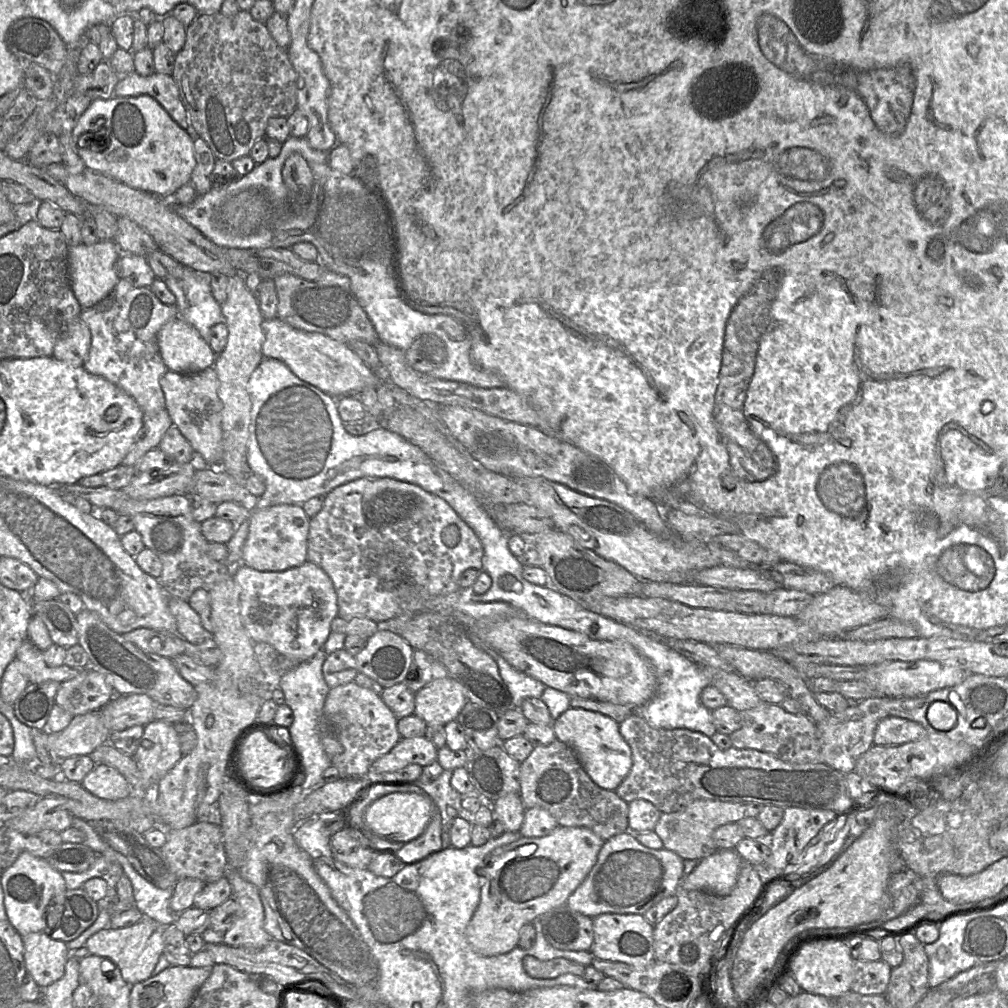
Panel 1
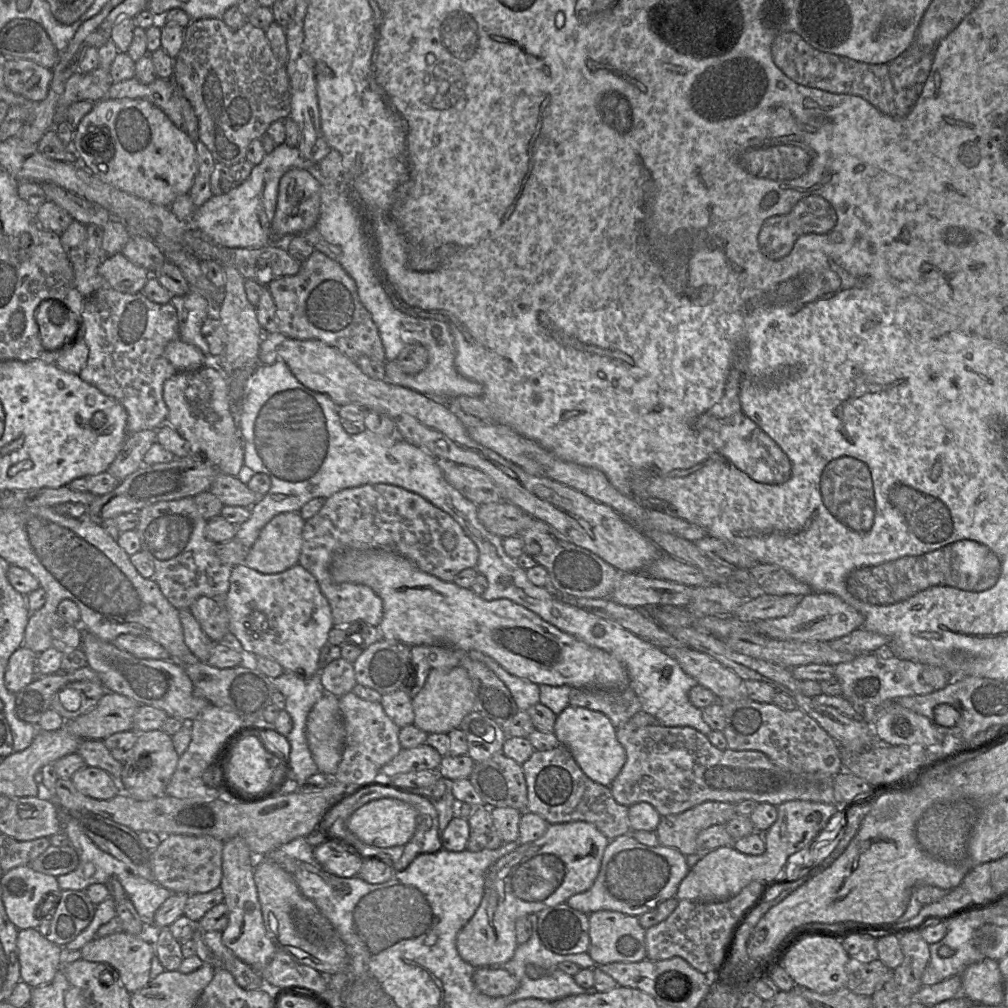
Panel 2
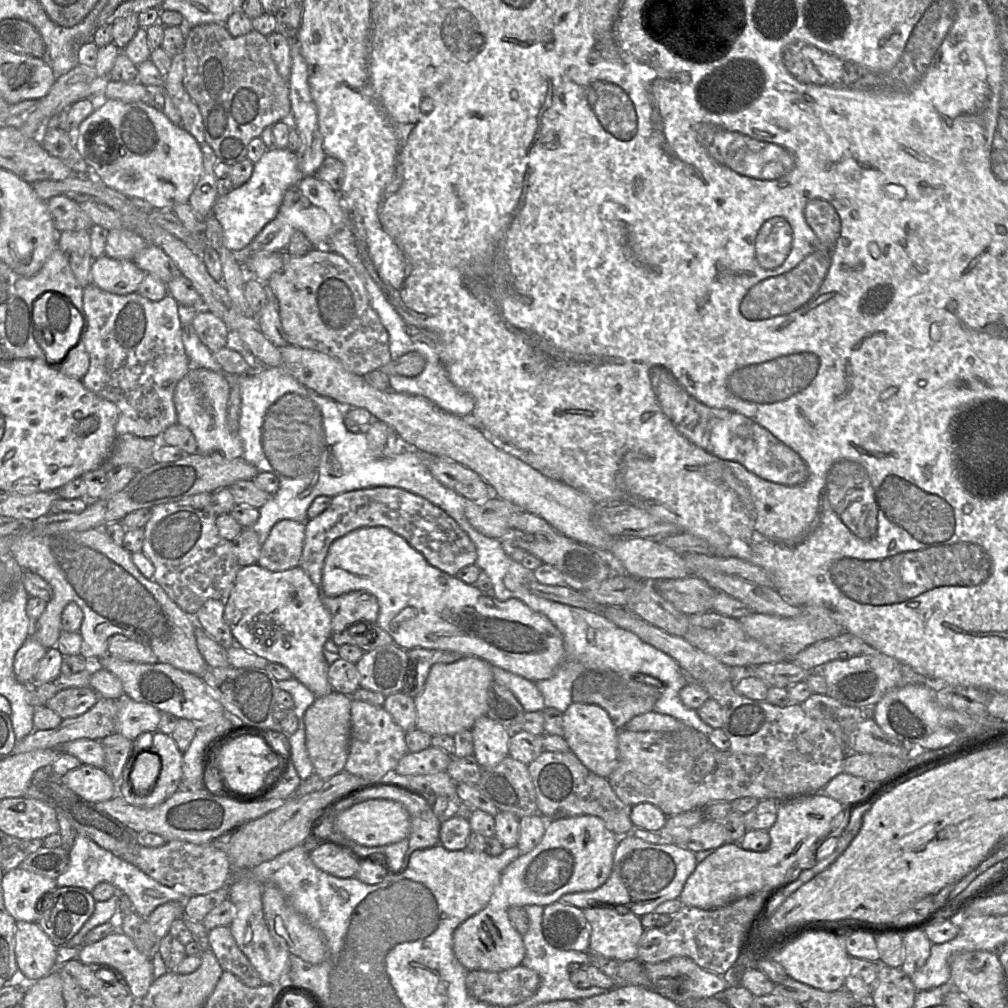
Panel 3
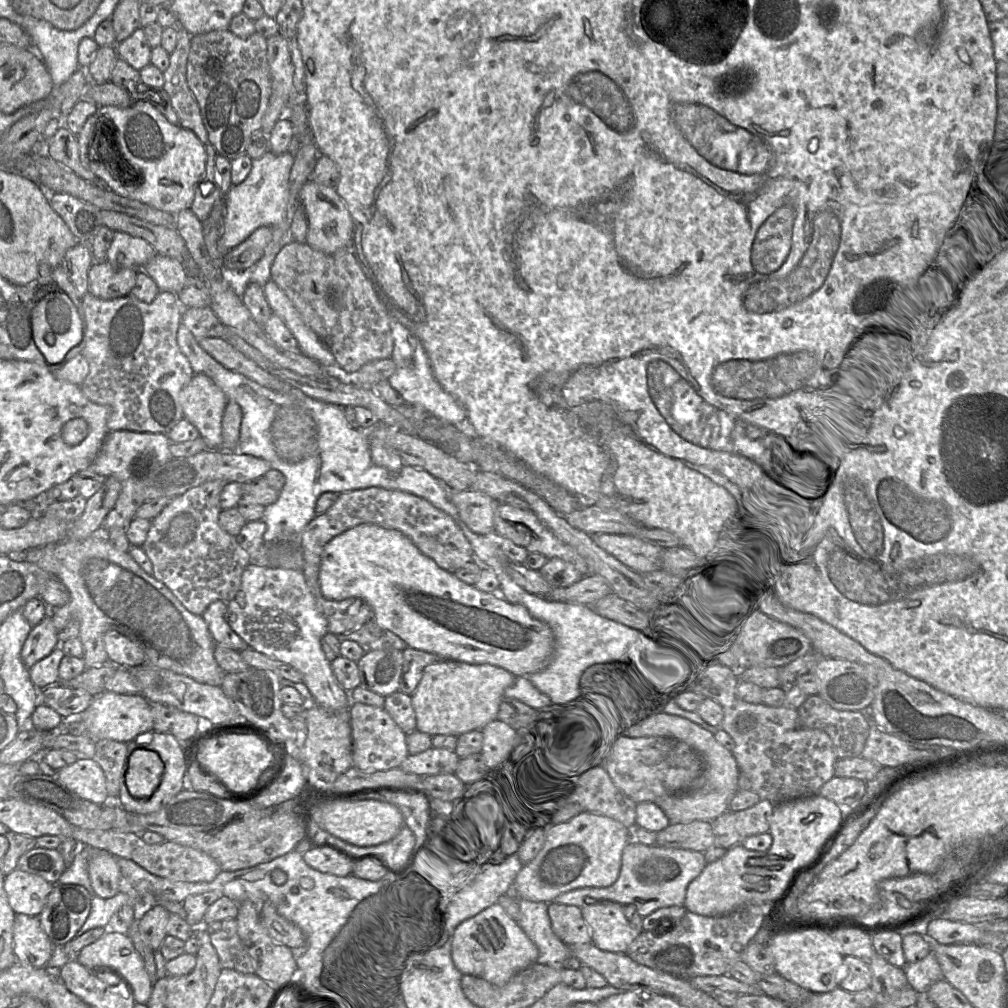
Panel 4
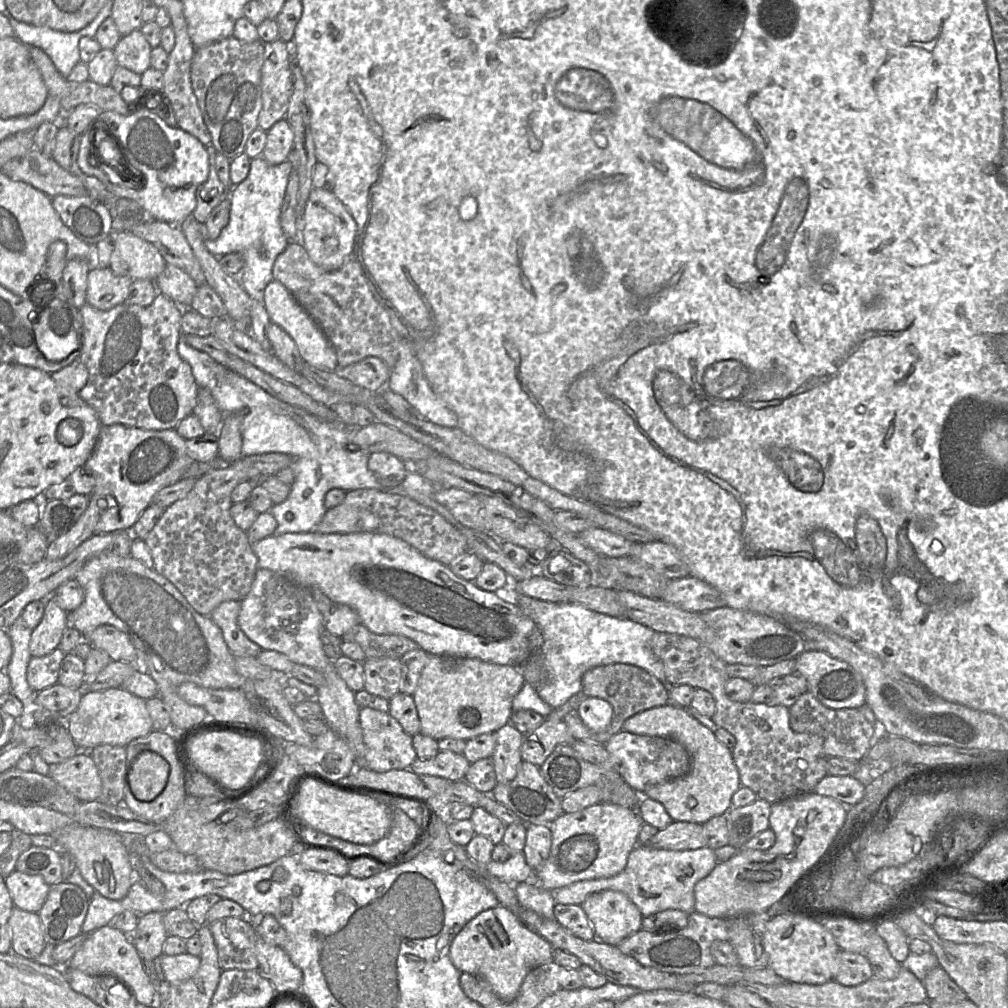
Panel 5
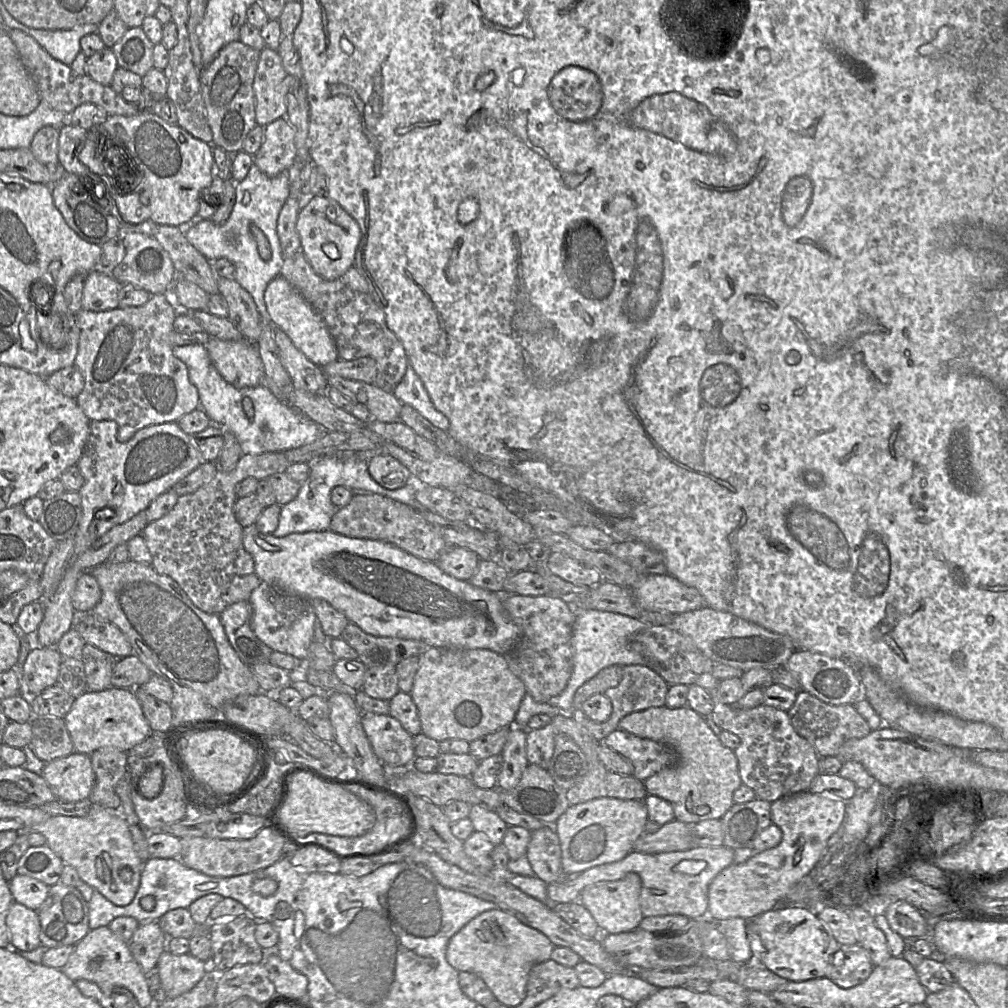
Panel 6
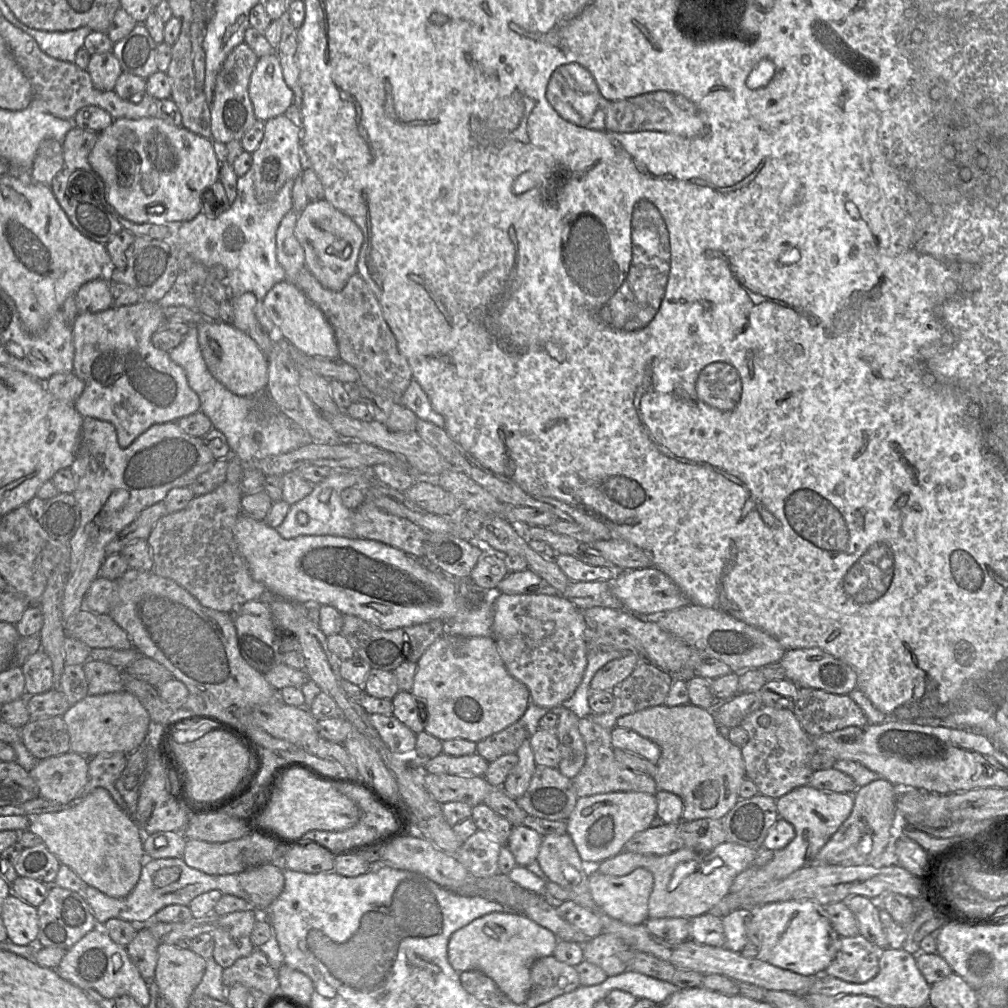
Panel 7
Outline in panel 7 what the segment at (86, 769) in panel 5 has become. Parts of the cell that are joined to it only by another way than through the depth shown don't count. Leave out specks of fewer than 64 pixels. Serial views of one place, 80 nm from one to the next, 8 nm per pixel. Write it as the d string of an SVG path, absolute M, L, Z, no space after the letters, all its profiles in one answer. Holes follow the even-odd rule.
M76 752L38 760L29 775L37 784L40 797L71 805L88 781L88 759Z

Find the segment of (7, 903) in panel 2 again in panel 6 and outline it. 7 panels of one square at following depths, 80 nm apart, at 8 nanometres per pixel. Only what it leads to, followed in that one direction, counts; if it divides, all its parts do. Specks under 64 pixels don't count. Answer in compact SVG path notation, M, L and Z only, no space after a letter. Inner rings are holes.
M14 876L8 883L13 901L38 911L48 895L49 887L45 883L30 876Z

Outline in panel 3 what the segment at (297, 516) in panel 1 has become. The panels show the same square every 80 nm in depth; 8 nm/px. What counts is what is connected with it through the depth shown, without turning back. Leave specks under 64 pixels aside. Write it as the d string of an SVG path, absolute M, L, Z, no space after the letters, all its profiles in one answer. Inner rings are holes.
M278 521L261 546L257 564L270 571L284 571L299 565L305 539L305 523Z

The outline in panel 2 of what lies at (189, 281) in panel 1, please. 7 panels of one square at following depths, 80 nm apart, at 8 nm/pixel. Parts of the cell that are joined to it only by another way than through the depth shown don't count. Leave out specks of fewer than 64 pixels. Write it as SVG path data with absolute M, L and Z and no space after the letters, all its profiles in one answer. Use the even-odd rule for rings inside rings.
M192 290L183 296L172 297L170 302L177 311L180 339L211 356L208 344L201 334L203 322L212 314L209 302Z

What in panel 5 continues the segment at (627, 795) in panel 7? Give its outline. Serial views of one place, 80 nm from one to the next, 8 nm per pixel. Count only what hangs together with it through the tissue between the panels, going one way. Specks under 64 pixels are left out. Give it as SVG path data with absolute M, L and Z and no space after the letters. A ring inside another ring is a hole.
M608 802L597 803L574 813L562 813L550 824L551 850L545 863L534 873L536 882L544 889L553 891L574 882L617 875L626 866L630 852L639 844L638 834L643 823L637 810Z

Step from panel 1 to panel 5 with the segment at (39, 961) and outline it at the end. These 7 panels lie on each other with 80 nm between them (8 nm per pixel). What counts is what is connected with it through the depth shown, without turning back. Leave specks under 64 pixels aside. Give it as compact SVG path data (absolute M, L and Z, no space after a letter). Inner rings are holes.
M13 907L9 918L11 951L29 960L35 960L46 946L38 913Z

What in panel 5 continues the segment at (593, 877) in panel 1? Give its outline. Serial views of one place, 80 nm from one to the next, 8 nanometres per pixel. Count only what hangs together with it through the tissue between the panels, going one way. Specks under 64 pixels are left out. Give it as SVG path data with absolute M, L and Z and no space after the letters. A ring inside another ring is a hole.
M638 844L629 854L626 866L615 876L609 878L582 880L551 891L558 904L581 905L592 893L614 890L626 894L639 908L643 917L677 909L692 913L695 907L694 887L705 878L718 864L715 852L709 847L695 850L654 849Z

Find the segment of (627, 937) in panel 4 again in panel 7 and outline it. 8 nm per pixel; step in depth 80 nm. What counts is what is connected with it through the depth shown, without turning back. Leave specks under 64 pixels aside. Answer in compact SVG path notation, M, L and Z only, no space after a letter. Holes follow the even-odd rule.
M595 866L588 867L593 867L588 882L589 891L597 907L604 914L625 924L644 924L648 919L648 900L653 888L653 875L643 868L638 868L626 876L615 877L596 871Z

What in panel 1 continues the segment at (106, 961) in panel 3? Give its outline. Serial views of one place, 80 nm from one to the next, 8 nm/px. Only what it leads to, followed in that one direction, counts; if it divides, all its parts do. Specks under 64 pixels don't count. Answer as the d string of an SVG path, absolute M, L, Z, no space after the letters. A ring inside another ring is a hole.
M143 917L130 927L113 929L108 926L89 937L84 946L88 949L89 954L105 957L112 961L120 969L123 979L129 985L133 985L152 976L152 971L163 954L164 928L164 925L155 920Z

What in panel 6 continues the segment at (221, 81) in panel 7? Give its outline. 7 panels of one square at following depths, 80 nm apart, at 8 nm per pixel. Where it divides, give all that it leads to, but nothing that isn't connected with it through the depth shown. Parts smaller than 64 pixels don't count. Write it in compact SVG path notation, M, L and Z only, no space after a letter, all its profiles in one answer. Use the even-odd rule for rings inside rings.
M241 41L226 44L207 66L199 73L201 93L206 108L208 125L213 140L211 145L218 146L228 154L243 150L247 134L257 125L255 118L256 100L253 82L261 51Z

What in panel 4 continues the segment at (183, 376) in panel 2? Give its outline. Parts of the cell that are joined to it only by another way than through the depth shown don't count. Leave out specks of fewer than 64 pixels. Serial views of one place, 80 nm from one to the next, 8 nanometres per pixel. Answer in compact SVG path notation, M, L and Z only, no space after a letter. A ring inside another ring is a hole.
M197 373L180 391L179 401L184 418L198 429L208 450L222 449L222 418L227 405L224 392L207 375Z

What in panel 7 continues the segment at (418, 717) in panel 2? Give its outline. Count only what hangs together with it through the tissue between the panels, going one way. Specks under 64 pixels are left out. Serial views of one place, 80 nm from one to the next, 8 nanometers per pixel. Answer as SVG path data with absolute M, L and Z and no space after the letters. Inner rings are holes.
M442 635L417 662L410 693L423 707L424 731L441 741L465 739L480 742L517 722L530 704L528 688L509 674L492 636Z

